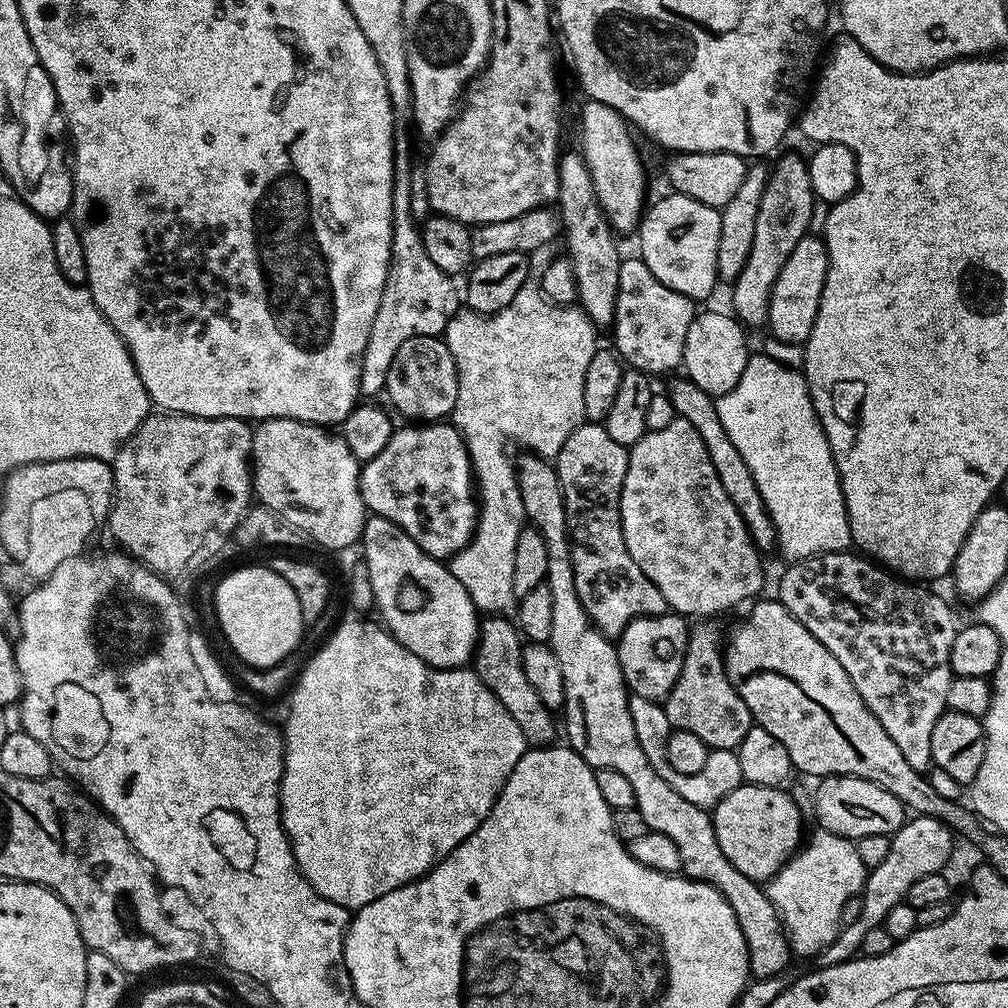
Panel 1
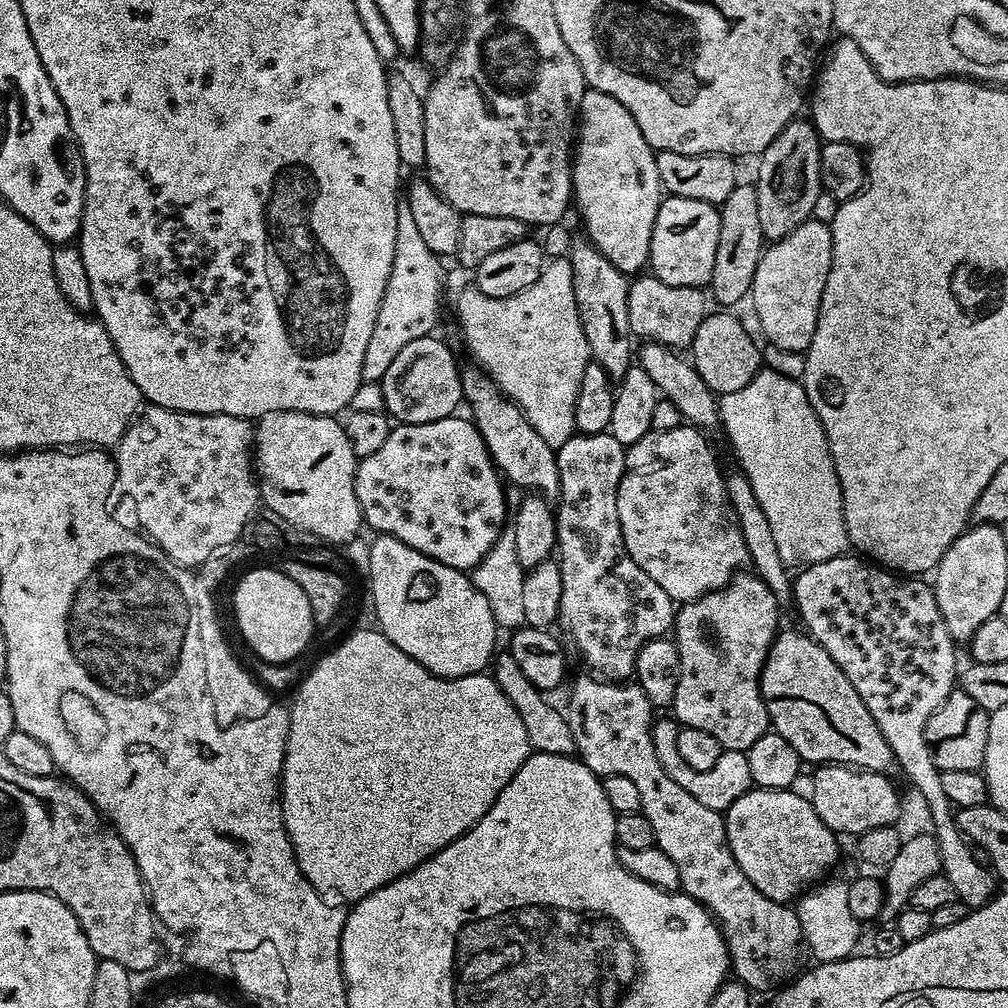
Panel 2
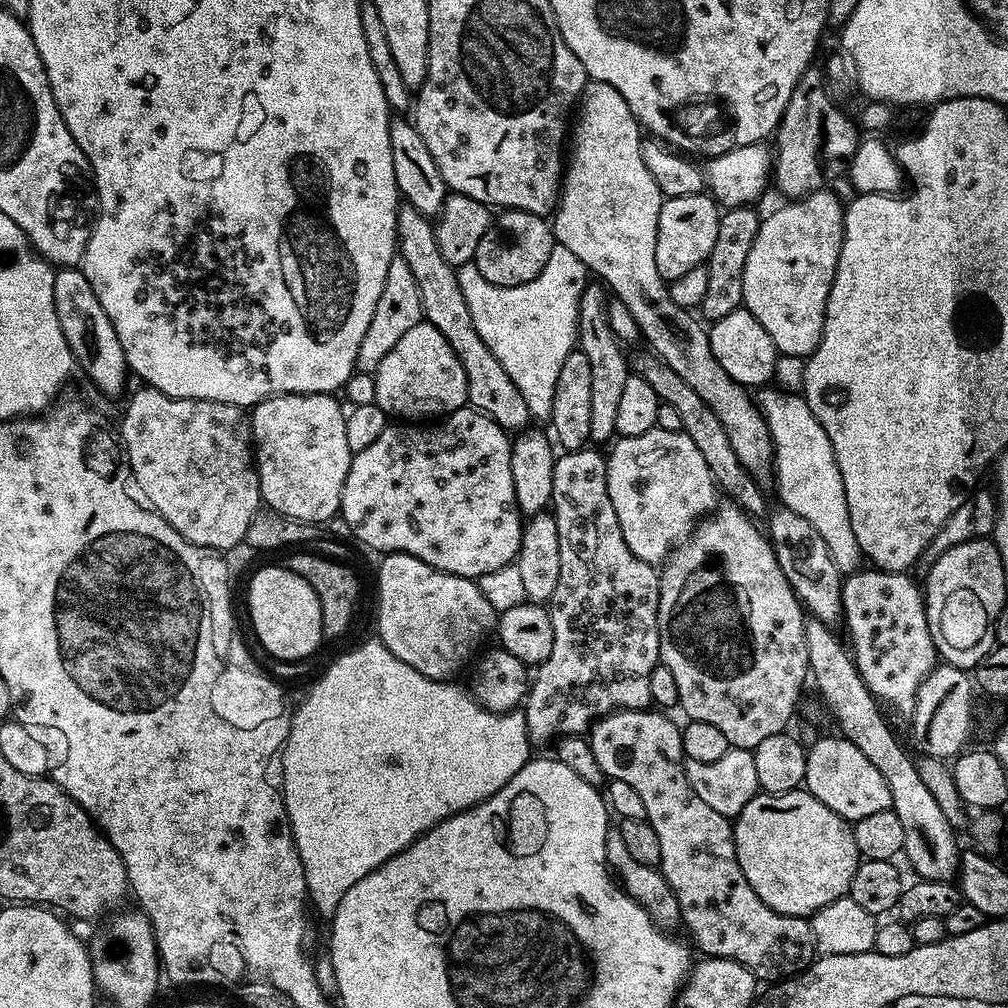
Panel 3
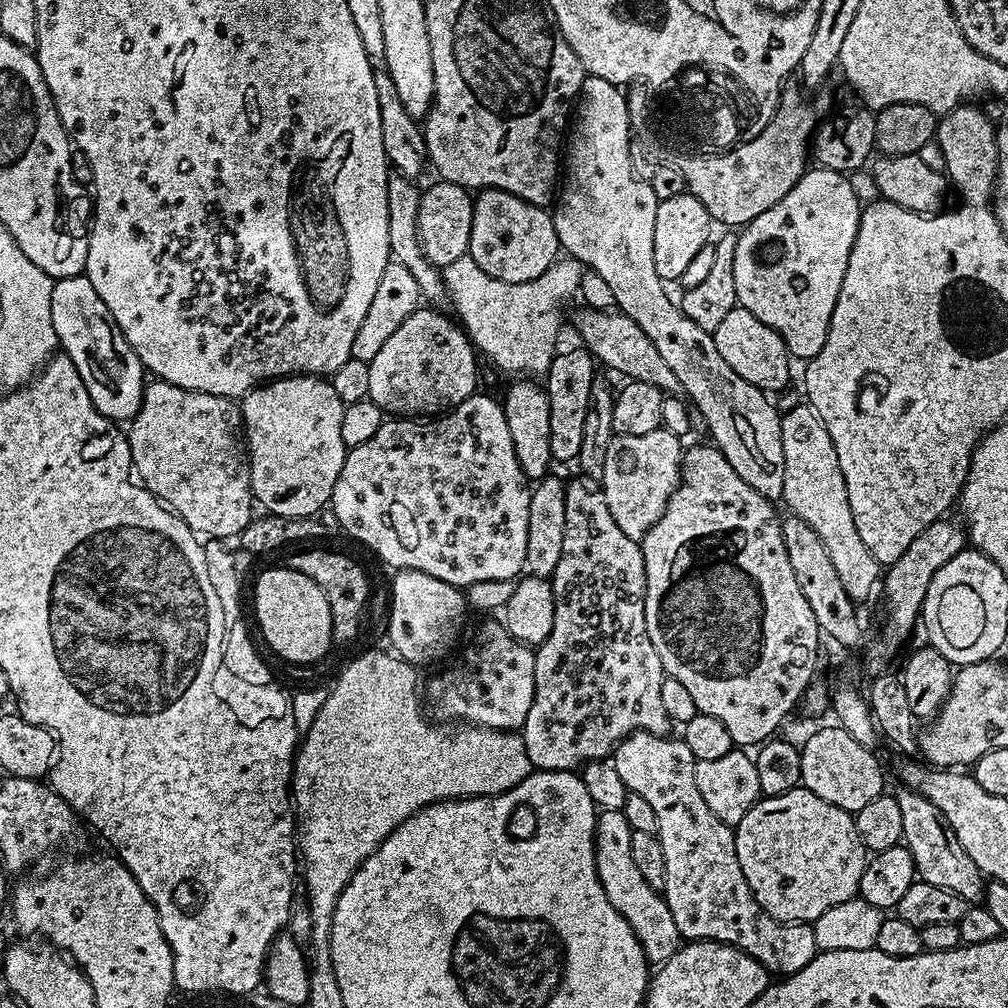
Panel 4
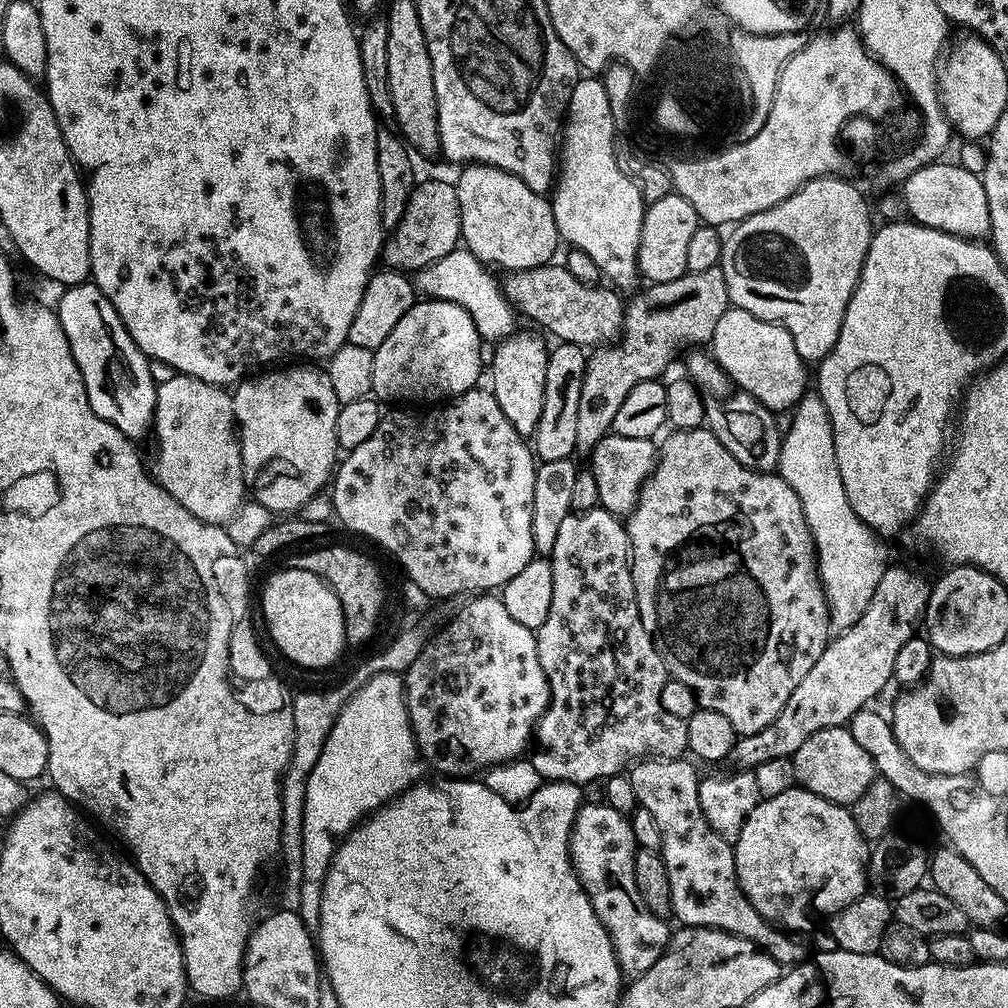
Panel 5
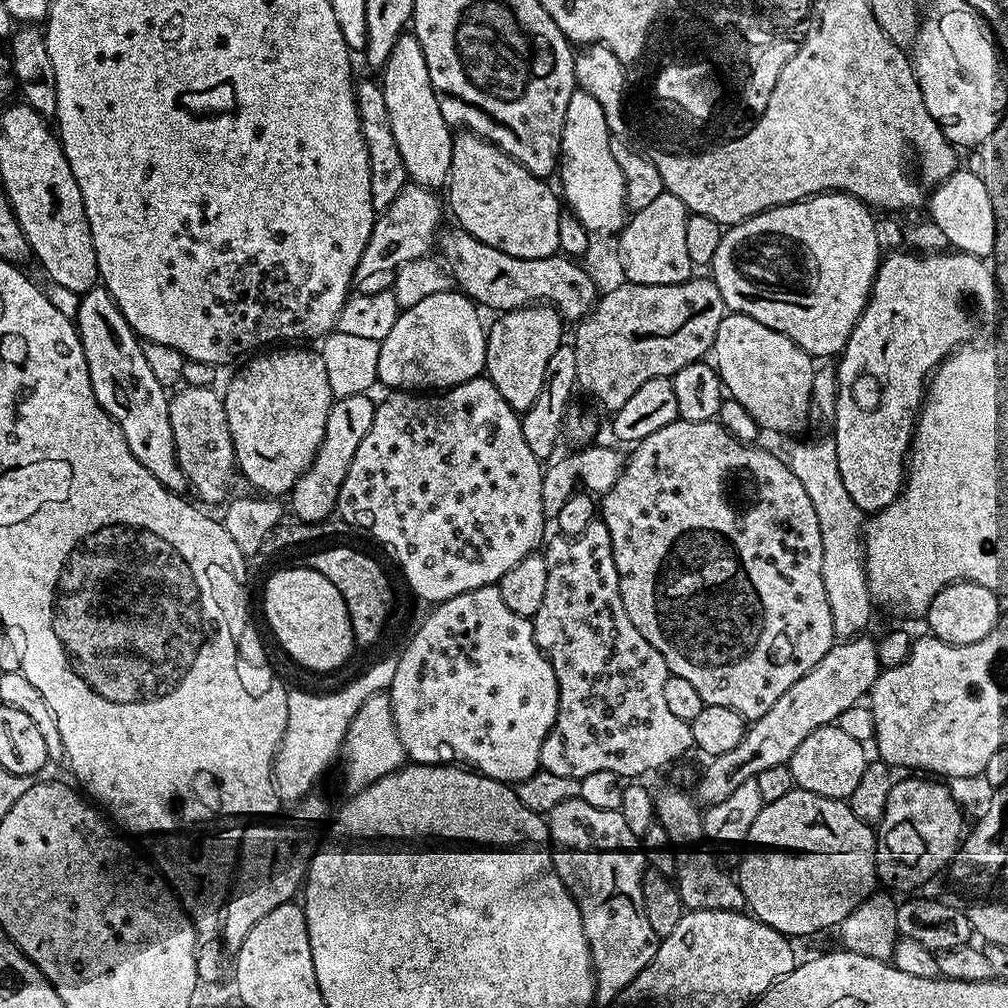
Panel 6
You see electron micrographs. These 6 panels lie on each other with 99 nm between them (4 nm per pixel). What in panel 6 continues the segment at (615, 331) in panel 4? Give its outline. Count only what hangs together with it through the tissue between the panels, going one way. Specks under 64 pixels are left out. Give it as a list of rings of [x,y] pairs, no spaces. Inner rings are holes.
[[[445,227],[439,233],[438,252],[440,248],[439,255],[450,269],[459,291],[477,305],[509,312],[530,304],[547,302],[565,321],[571,322],[578,322],[596,305],[597,284],[583,263],[563,254],[533,260],[514,258],[502,250],[494,250],[494,246],[486,246],[486,242],[478,242],[478,238],[470,235],[465,228],[451,227]]]

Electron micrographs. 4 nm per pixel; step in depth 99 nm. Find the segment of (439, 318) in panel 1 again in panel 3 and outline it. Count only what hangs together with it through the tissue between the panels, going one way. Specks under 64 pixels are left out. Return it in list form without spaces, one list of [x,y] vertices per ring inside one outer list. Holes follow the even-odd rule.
[[[395,255],[390,262],[390,270],[386,270],[386,283],[382,286],[382,295],[378,298],[378,306],[374,306],[374,318],[370,318],[370,326],[366,326],[366,334],[362,338],[362,346],[358,346],[356,372],[375,374],[378,366],[382,366],[382,358],[398,346],[402,334],[406,330],[418,326],[424,320],[422,298],[418,298],[418,282],[414,282],[414,274],[410,266],[400,255]]]

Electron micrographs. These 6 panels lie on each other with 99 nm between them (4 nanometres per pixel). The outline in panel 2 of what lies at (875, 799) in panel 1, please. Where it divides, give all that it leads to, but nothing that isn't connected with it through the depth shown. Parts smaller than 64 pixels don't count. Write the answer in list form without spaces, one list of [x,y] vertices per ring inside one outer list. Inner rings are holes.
[[[822,764],[812,776],[810,799],[818,818],[831,832],[859,834],[878,826],[893,827],[900,816],[900,796],[882,772],[866,772],[846,764]]]

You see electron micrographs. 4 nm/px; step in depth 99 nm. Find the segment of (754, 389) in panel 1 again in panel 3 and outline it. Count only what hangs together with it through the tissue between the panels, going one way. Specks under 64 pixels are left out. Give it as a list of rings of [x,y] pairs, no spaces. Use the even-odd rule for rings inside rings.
[[[768,386],[758,396],[758,407],[770,430],[772,439],[772,455],[774,457],[774,492],[780,495],[779,503],[785,508],[794,510],[794,514],[802,514],[818,534],[822,534],[822,542],[830,550],[837,568],[841,573],[851,574],[861,567],[862,553],[858,546],[858,538],[854,538],[854,529],[850,526],[850,510],[846,506],[846,490],[842,486],[842,474],[838,470],[838,462],[834,458],[834,450],[830,446],[830,438],[826,430],[814,418],[814,410],[804,401],[799,391],[783,392],[780,388]]]

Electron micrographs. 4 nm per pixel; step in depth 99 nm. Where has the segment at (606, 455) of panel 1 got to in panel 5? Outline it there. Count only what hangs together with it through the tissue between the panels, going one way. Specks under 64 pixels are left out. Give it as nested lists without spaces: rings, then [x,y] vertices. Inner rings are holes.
[[[599,506],[585,512],[570,511],[568,516],[563,519],[562,526],[559,527],[550,559],[554,570],[554,595],[550,602],[550,614],[546,616],[546,622],[542,622],[542,626],[535,629],[538,662],[545,674],[548,675],[550,698],[548,699],[548,709],[540,715],[540,721],[535,726],[534,747],[530,752],[532,765],[534,770],[538,770],[541,781],[587,786],[591,780],[604,782],[610,776],[619,776],[625,770],[631,769],[637,762],[643,762],[649,758],[681,759],[688,752],[686,723],[674,718],[674,714],[668,713],[662,707],[662,686],[670,679],[668,667],[665,666],[664,659],[658,654],[646,626],[642,626],[642,618],[638,614],[638,602],[634,594],[634,578],[628,550],[628,529],[622,523],[621,517],[607,512],[605,508]]]

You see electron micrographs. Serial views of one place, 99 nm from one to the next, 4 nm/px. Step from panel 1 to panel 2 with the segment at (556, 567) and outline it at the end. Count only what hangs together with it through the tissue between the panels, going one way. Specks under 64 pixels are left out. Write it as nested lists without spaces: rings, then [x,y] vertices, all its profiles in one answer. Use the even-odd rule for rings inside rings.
[[[479,366],[464,368],[460,373],[460,385],[464,395],[463,403],[468,404],[470,419],[486,442],[492,461],[503,479],[509,485],[517,484],[520,488],[528,488],[529,493],[539,494],[549,502],[560,499],[560,479],[558,478],[558,462],[556,449],[550,447],[530,426],[526,414],[505,396],[499,386],[492,381],[492,377]],[[592,674],[584,675],[588,676],[580,676],[573,682],[566,707],[570,734],[574,734],[576,743],[576,756],[595,776],[625,776],[634,782],[638,789],[640,811],[646,818],[650,818],[650,826],[654,826],[655,847],[660,848],[666,858],[671,858],[674,866],[678,866],[680,888],[684,895],[694,898],[707,908],[713,920],[720,925],[724,945],[728,948],[731,975],[753,993],[772,994],[785,984],[795,981],[805,967],[804,956],[806,960],[804,935],[795,907],[766,898],[766,894],[762,894],[762,890],[758,890],[754,882],[742,874],[728,845],[724,816],[710,810],[710,806],[702,806],[694,794],[682,790],[682,786],[678,786],[678,782],[666,774],[654,750],[654,709],[640,685],[635,682],[609,682]]]

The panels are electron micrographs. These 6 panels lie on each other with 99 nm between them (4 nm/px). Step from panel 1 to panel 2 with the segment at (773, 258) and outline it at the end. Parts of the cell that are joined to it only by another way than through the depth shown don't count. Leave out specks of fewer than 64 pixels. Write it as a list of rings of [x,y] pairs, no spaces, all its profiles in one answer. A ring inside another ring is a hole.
[[[797,118],[791,120],[778,134],[778,138],[774,138],[774,142],[770,142],[770,146],[766,146],[764,151],[759,153],[760,165],[756,168],[754,187],[758,194],[758,218],[762,222],[762,234],[765,241],[771,242],[782,239],[790,230],[794,230],[802,222],[809,220],[815,213],[812,211],[815,210],[820,196],[822,197],[824,187],[821,147],[820,135],[816,133],[816,127],[812,125],[811,119]]]

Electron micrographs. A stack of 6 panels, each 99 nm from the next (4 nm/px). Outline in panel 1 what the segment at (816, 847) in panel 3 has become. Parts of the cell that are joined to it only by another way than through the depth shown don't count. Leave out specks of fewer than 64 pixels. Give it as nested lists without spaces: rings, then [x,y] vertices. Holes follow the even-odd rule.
[[[745,782],[730,790],[711,813],[722,854],[726,854],[733,866],[746,874],[746,878],[757,882],[771,880],[772,875],[801,847],[805,835],[804,820],[800,817],[799,806],[784,791],[783,787],[767,788]]]

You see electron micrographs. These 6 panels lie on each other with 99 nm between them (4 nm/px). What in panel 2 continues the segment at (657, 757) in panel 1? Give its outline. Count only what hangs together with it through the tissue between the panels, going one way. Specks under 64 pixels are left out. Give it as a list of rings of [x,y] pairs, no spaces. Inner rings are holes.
[[[672,718],[667,719],[657,719],[652,726],[654,750],[658,754],[658,762],[662,762],[666,774],[670,774],[670,778],[674,778],[674,782],[678,782],[678,786],[682,786],[682,790],[694,794],[694,798],[698,798],[698,802],[702,802],[702,806],[710,806],[710,810],[721,814],[727,813],[731,804],[738,802],[738,798],[742,798],[742,794],[746,794],[753,787],[747,755],[726,750],[718,758],[718,762],[714,762],[714,766],[710,766],[710,770],[694,770],[690,766],[686,766],[686,762],[682,762],[682,754],[678,754],[677,721]]]

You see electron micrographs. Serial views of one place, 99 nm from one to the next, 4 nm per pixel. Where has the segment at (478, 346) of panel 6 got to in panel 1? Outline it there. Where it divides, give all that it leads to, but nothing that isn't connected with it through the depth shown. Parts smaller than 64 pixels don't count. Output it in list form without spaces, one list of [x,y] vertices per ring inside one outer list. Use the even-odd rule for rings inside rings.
[[[415,336],[394,354],[386,378],[386,397],[404,416],[413,416],[416,422],[436,422],[451,417],[458,398],[458,374],[450,350],[440,336]]]

